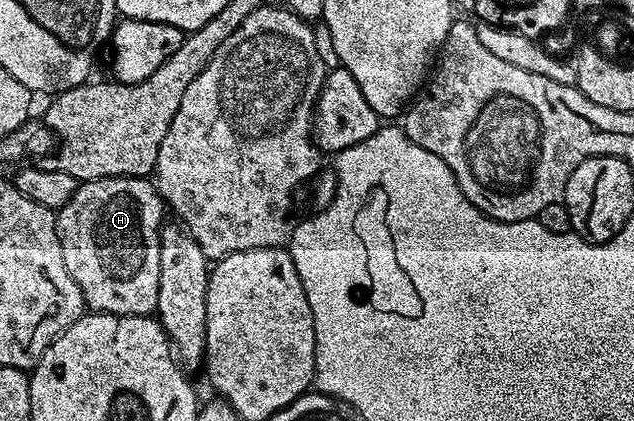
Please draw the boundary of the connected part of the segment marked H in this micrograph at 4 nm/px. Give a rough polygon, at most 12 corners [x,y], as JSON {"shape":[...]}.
{"shape":[[148,177],[81,182],[56,211],[90,311],[149,316],[163,203]]}

